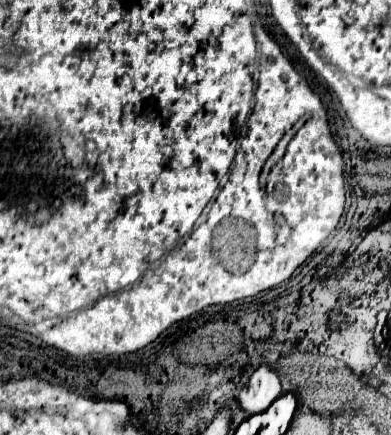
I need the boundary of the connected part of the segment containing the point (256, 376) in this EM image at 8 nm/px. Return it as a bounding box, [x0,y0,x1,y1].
[237,364,281,416]

